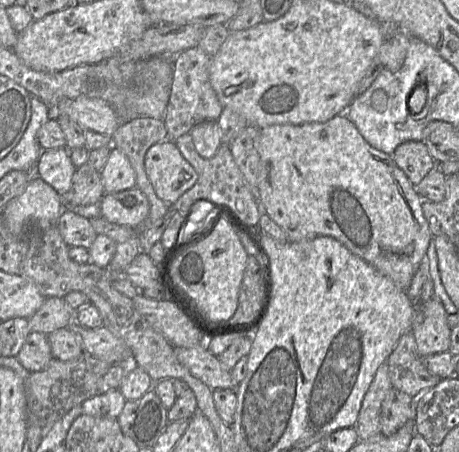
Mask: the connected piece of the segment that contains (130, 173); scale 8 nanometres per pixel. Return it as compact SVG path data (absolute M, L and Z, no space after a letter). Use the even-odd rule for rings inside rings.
M111 147L108 160L100 172L105 193L115 193L136 187L135 171L127 156Z

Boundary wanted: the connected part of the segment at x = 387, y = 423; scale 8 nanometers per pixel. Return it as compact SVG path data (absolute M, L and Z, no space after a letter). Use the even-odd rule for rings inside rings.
M392 387L381 406L381 433L385 436L396 433L407 422L415 421L416 412L417 397Z

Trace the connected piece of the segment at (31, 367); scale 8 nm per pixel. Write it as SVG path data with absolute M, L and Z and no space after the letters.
M31 332L16 357L29 372L43 370L53 359L47 335Z

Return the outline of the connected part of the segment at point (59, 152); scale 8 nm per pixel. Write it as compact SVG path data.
M66 147L42 150L36 164L36 175L64 196L71 187L76 171Z

